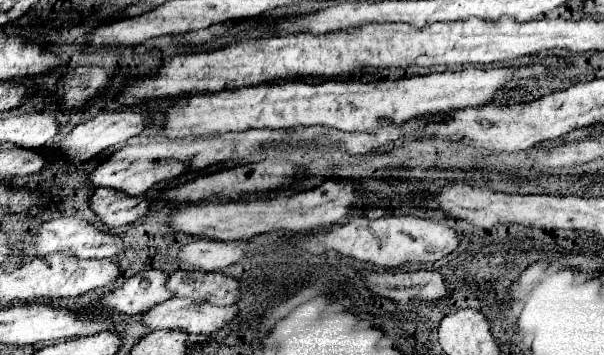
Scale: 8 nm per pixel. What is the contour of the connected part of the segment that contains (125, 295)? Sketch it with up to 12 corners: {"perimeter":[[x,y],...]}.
{"perimeter":[[140,271],[98,307],[132,317],[172,299],[170,273]]}

